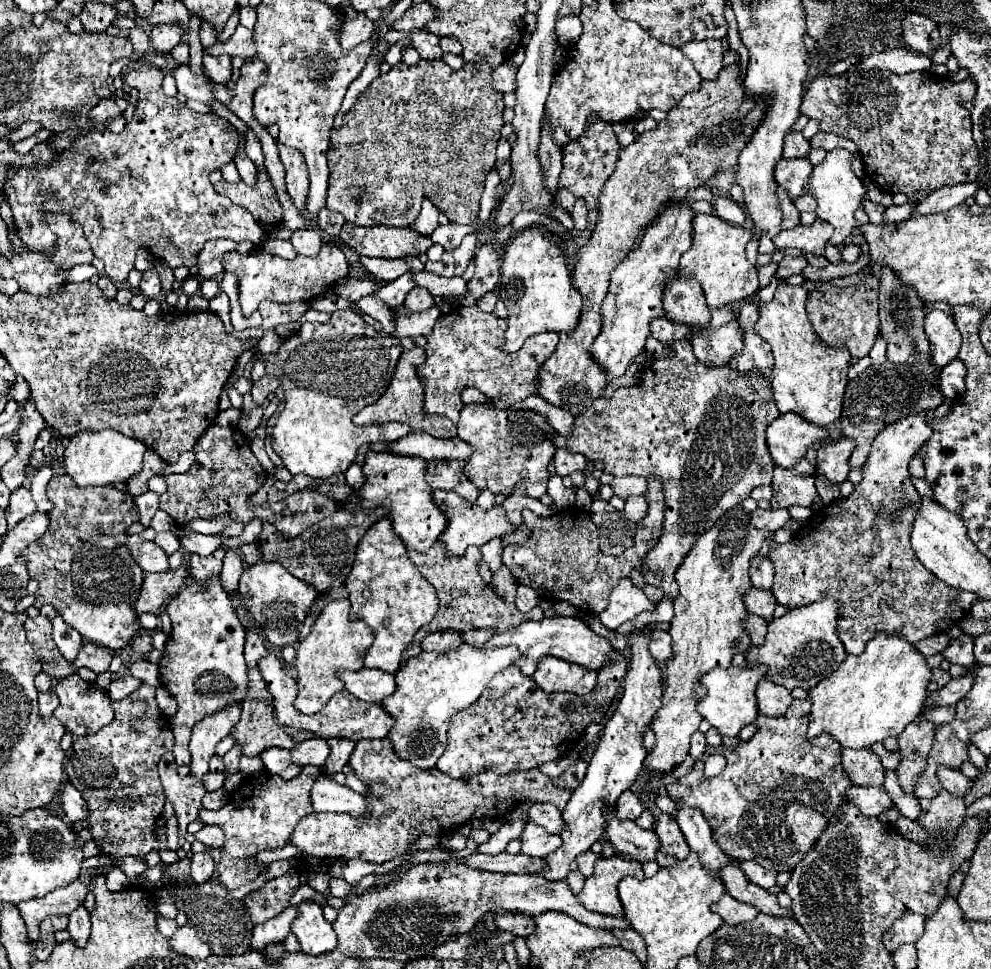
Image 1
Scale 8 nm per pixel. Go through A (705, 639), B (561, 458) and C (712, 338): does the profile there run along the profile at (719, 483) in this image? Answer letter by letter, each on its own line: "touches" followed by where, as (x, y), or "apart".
A: touches (693, 547)
B: touches (576, 454)
C: touches (703, 363)

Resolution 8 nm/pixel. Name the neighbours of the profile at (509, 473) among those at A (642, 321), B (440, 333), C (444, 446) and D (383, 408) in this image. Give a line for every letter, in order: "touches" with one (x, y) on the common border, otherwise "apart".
A: apart
B: touches (459, 413)
C: touches (468, 445)
D: touches (456, 429)

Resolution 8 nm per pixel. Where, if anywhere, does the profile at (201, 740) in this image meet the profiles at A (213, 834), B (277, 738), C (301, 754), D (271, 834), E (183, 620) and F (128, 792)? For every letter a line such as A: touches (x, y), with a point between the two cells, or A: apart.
A: apart
B: touches (238, 720)
C: apart
D: apart
E: touches (199, 721)
F: apart

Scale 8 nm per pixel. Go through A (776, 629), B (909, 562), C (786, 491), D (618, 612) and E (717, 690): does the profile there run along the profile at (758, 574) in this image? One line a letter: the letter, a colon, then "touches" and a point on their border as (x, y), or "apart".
A: apart
B: touches (773, 571)
C: apart
D: apart
E: apart

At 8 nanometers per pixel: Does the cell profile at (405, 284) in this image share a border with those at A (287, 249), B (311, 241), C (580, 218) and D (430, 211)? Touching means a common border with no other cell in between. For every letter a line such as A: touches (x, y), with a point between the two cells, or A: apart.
A: apart
B: apart
C: apart
D: apart

